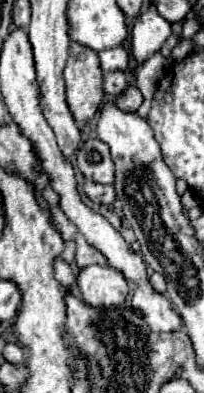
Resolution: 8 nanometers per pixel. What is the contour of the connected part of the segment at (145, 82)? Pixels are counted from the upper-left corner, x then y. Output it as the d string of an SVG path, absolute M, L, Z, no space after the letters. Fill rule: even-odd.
M157 51L153 53L145 63L139 65L137 71L137 87L143 93L143 105L139 107L137 115L139 117L147 117L149 109L151 109L151 99L153 99L153 91L157 89L159 79L167 73L167 59Z

